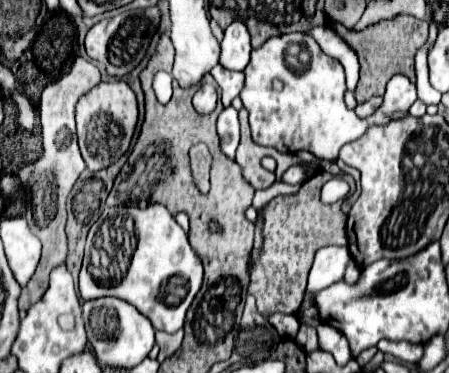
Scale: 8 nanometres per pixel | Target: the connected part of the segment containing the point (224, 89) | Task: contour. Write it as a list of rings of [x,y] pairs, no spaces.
[[[217,64],[211,70],[211,76],[215,78],[215,82],[221,88],[221,102],[225,106],[231,106],[231,100],[237,98],[241,94],[241,88],[245,86],[245,74],[243,72],[233,72],[223,68],[221,64]]]

